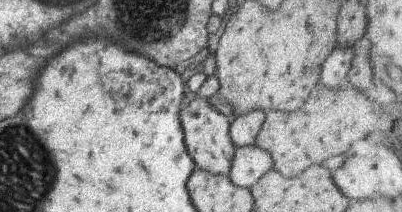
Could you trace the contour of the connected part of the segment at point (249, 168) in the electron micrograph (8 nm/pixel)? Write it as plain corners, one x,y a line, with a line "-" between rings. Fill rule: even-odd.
249,145
234,149
231,167
228,169
229,179
235,185
249,187
249,183
263,175
265,169
271,167
271,157
263,149

